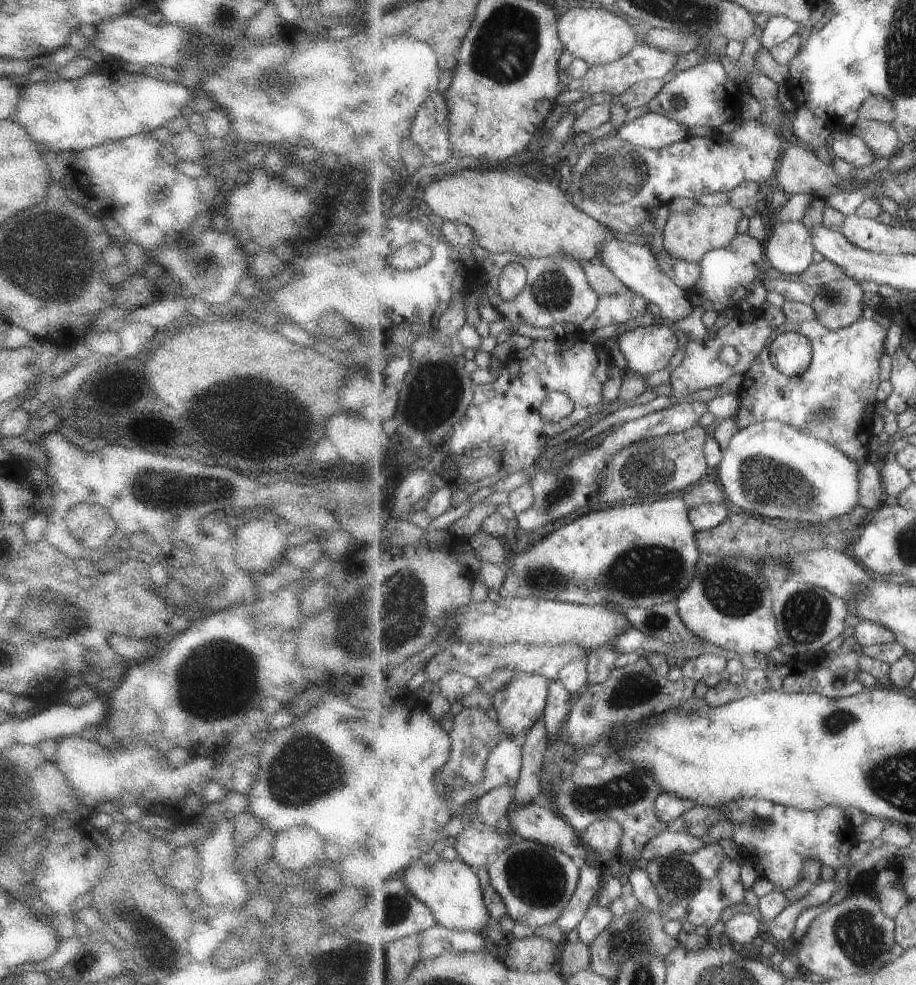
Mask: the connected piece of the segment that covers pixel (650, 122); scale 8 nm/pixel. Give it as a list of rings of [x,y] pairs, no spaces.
[[[652,111],[632,121],[626,120],[613,133],[625,142],[650,150],[666,148],[689,137],[683,124]]]

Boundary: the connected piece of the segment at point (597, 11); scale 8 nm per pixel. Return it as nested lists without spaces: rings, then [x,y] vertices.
[[[571,8],[556,23],[565,50],[573,59],[585,60],[590,66],[616,62],[629,55],[641,42],[641,37],[627,20],[603,8]]]

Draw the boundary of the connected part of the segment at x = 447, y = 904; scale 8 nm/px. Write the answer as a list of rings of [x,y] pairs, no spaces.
[[[458,858],[455,860],[438,860],[433,864],[423,864],[416,861],[407,872],[403,874],[405,884],[409,890],[425,902],[435,914],[438,924],[445,928],[463,930],[463,932],[475,932],[494,925],[491,914],[484,904],[484,887],[477,876],[477,872]]]

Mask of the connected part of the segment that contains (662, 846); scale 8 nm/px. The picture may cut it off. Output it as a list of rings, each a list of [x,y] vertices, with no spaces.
[[[665,830],[645,846],[641,852],[642,864],[659,858],[659,856],[670,856],[675,852],[693,854],[707,848],[707,845],[699,836],[692,836],[687,832],[674,832]]]

